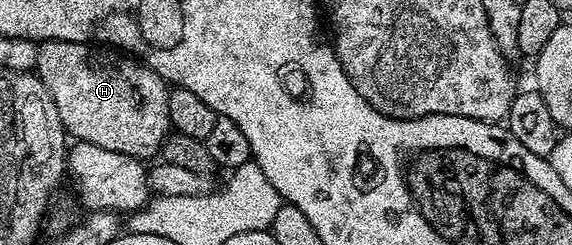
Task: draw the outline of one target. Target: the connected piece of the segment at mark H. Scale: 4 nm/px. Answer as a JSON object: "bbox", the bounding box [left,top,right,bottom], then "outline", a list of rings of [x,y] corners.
{"bbox":[35,41,171,159],"outline":[[[42,41],[37,47],[35,72],[43,87],[47,87],[51,99],[55,99],[55,111],[59,111],[59,119],[70,138],[138,159],[156,158],[160,154],[161,144],[171,132],[167,115],[170,86],[136,57],[84,41]]]}

